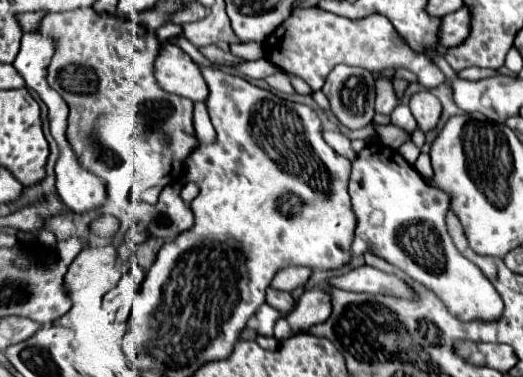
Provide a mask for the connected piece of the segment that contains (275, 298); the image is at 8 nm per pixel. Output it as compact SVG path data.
M268 288L268 294L266 294L266 302L272 306L272 308L276 308L276 310L280 310L280 312L284 312L286 316L296 308L296 302L292 300L292 294L284 294L284 292L276 292L276 290L272 290L272 288Z

